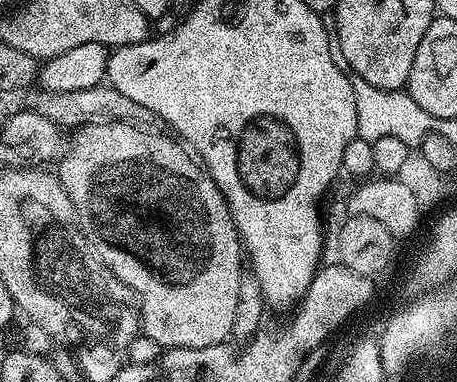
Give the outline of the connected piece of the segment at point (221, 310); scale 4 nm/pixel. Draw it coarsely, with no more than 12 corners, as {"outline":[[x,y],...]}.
{"outline":[[81,125],[57,176],[164,350],[231,337],[227,200],[174,136]]}

